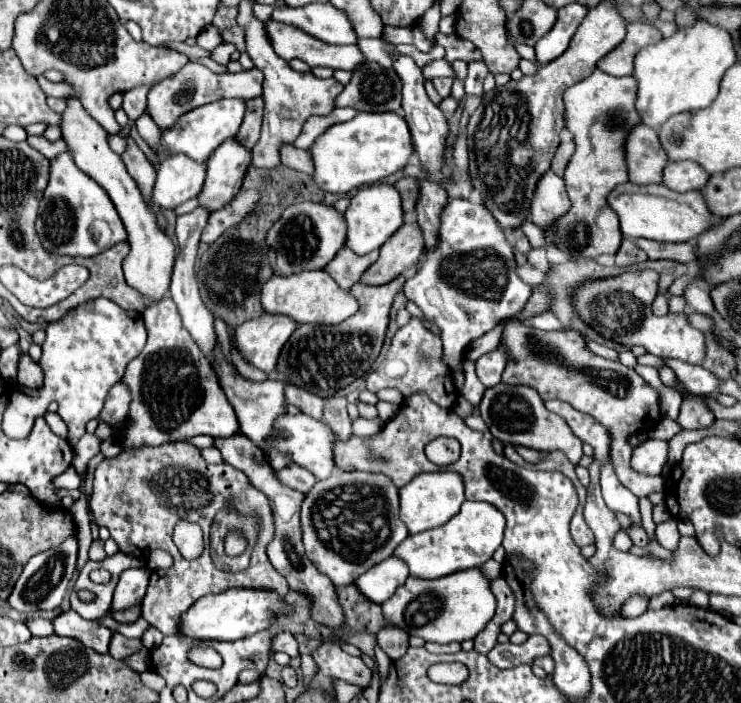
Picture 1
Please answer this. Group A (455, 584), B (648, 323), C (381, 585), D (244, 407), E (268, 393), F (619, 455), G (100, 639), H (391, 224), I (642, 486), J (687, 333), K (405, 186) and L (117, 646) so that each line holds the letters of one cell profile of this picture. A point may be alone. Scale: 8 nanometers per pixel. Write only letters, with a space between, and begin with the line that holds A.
A
B J
C
D E
F I
G
H
K
L

